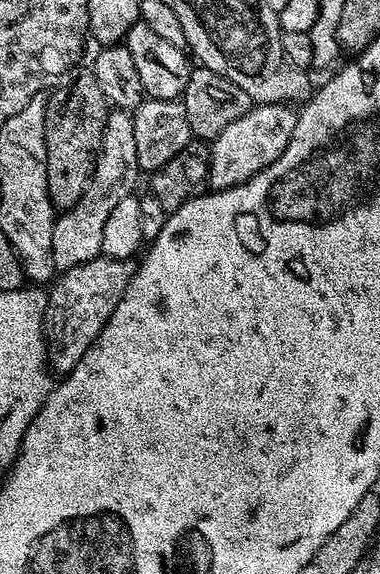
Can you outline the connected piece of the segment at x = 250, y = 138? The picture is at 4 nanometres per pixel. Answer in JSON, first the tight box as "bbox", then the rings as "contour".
{"bbox":[209,104,298,192],"contour":[[[254,104],[250,112],[236,118],[232,126],[224,126],[224,130],[220,130],[218,137],[209,145],[209,187],[215,192],[228,190],[232,186],[248,182],[248,178],[272,166],[272,162],[276,162],[276,158],[284,154],[284,146],[288,146],[297,121],[298,112],[291,105]]]}

